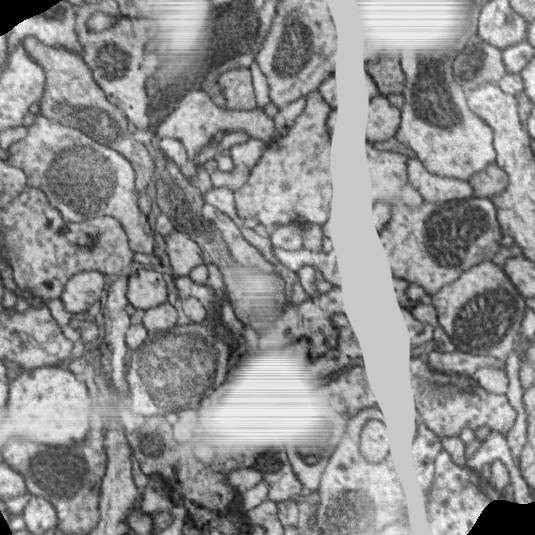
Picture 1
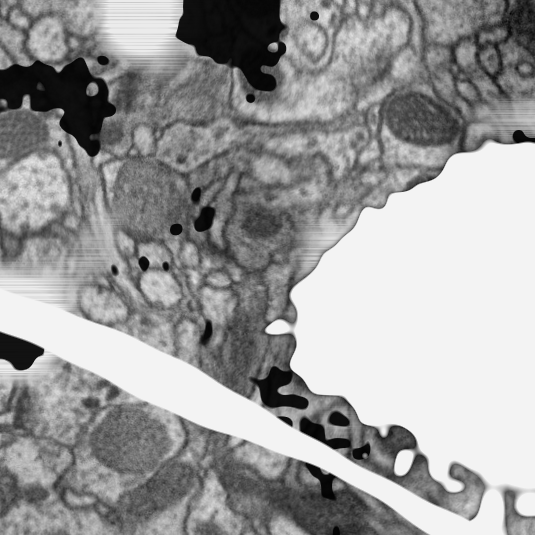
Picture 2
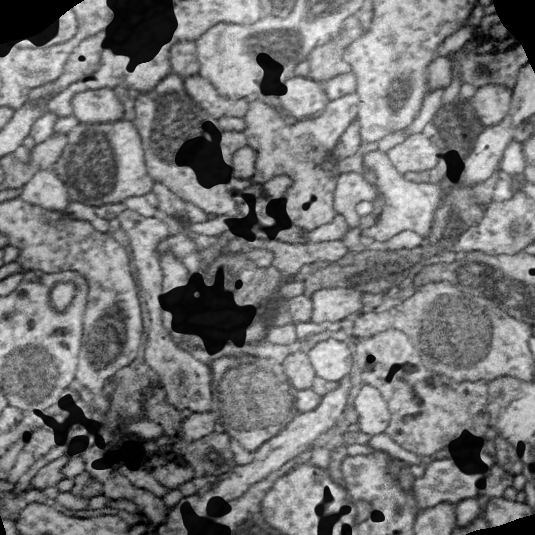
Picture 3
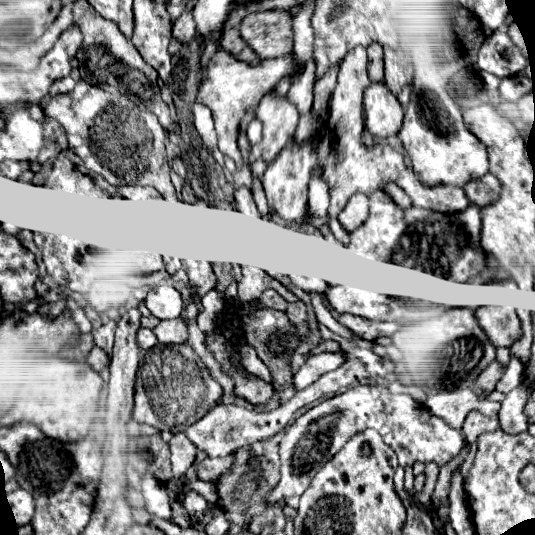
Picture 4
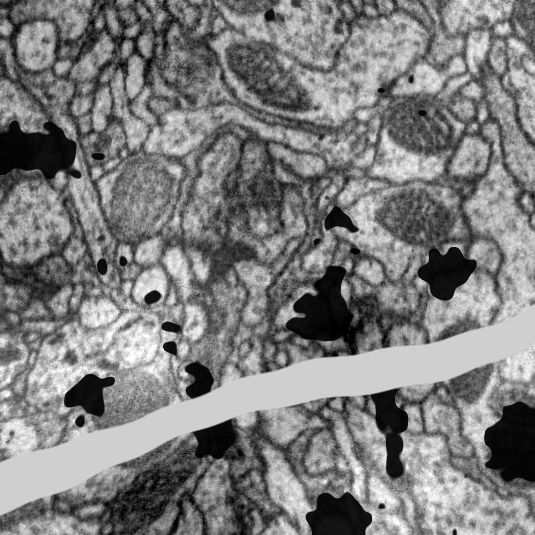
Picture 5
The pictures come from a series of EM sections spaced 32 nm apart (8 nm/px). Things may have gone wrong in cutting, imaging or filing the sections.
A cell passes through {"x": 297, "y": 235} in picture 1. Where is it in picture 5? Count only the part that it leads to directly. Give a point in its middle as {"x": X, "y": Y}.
{"x": 319, "y": 258}

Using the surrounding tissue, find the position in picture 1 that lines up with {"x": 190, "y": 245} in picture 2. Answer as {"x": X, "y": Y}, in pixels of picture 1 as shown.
{"x": 201, "y": 316}

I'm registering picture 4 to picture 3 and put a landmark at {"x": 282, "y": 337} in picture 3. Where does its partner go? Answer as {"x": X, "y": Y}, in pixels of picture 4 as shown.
{"x": 204, "y": 327}

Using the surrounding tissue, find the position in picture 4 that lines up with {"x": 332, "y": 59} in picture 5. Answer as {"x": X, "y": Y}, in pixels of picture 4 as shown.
{"x": 378, "y": 436}

